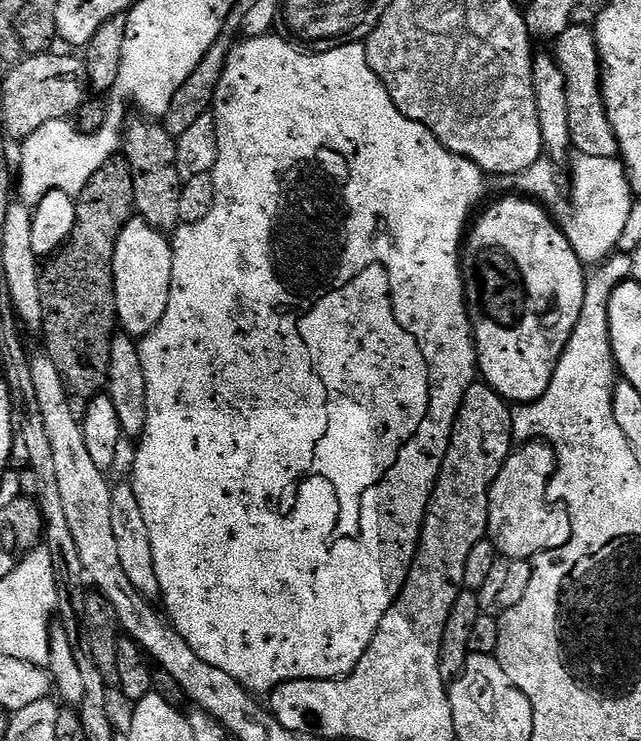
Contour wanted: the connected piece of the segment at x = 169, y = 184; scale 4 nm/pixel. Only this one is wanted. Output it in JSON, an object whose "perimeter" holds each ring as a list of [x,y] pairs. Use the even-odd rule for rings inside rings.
{"perimeter":[[[139,118],[124,132],[124,156],[132,170],[134,182],[135,215],[165,234],[180,224],[178,198],[181,179],[176,169],[176,137],[164,129],[163,123]]]}

